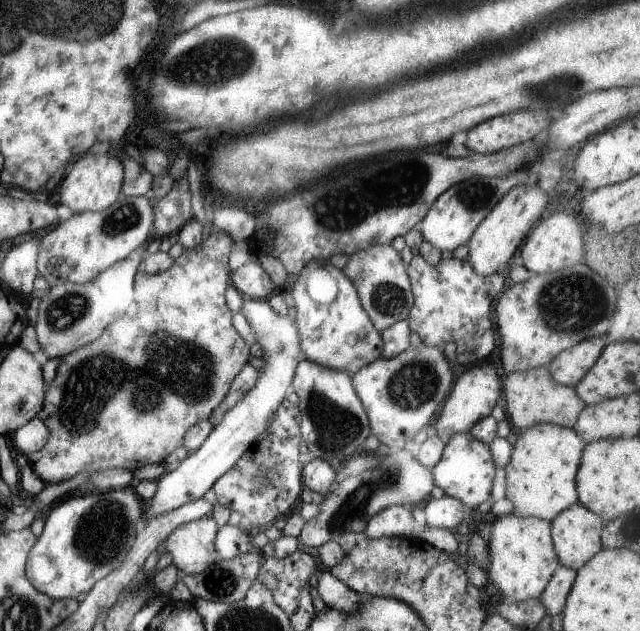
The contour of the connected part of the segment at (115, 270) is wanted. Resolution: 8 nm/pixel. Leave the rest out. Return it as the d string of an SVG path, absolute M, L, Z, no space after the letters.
M150 235L149 239L138 245L127 257L116 261L93 281L84 284L65 282L51 288L49 295L41 299L34 328L38 335L40 349L43 349L49 360L62 358L73 350L99 339L105 328L121 317L135 298L135 278L142 259L149 254L147 247L153 240Z

